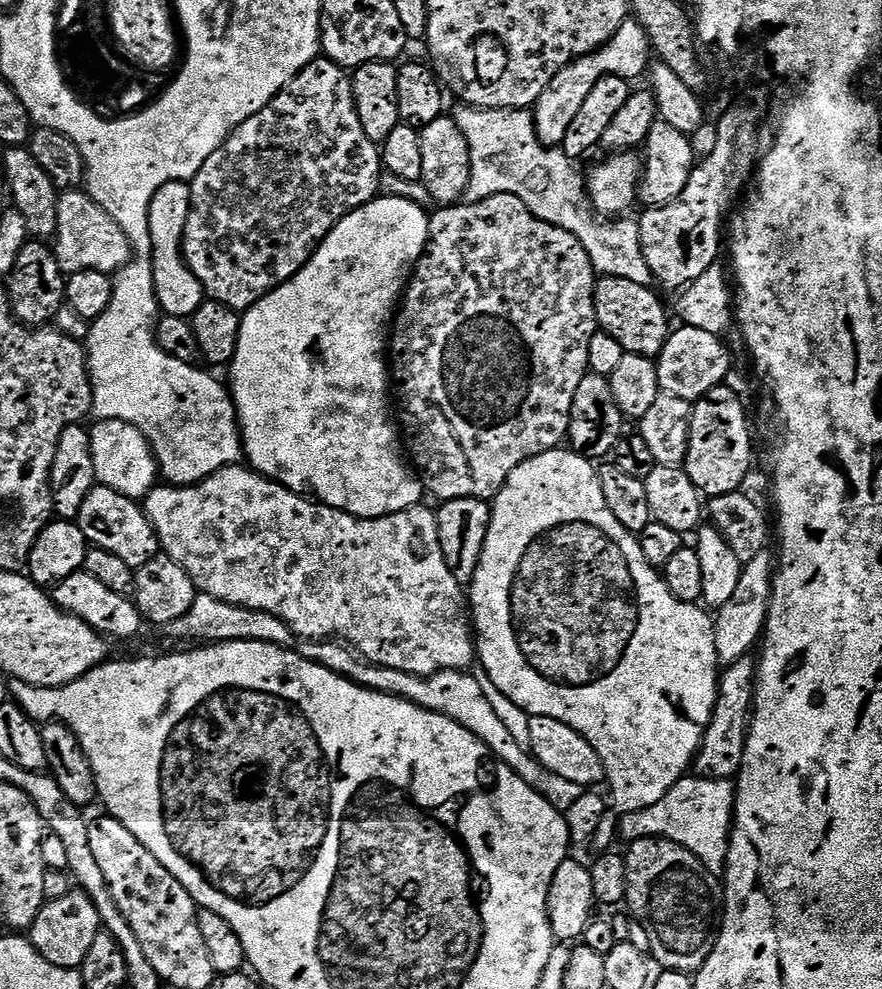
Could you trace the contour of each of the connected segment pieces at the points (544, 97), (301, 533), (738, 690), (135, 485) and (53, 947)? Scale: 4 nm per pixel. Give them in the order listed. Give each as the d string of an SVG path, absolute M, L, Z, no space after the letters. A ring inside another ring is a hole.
M635 19L624 20L610 42L604 44L596 52L580 56L566 65L551 80L546 90L539 96L532 108L537 138L544 147L559 147L565 138L570 124L574 122L579 107L586 102L586 95L604 76L620 77L634 82L645 75L650 64L650 47L648 37Z
M224 467L212 475L218 484L218 496L216 512L210 512L210 528L186 528L188 536L172 532L172 536L160 539L161 549L188 571L188 577L196 581L197 589L204 591L205 588L209 597L237 606L264 604L264 600L272 600L265 613L283 620L301 641L339 638L377 668L389 668L423 678L438 672L471 669L476 645L470 612L466 607L466 592L460 589L457 573L452 571L452 565L442 554L440 524L433 509L417 506L377 520L360 520L348 512L338 512L327 504L313 502L247 467L240 467ZM212 536L216 536L216 540L232 540L232 552L244 548L248 556L244 556L244 560L240 560L240 556L224 556L220 544L216 544L216 552L212 552L212 548L208 548ZM264 544L268 544L272 556L260 556ZM276 548L284 548L284 560L276 556ZM300 552L304 552L304 604L292 600L292 608L288 608L288 604L280 608L280 604L276 604L276 588L280 588L280 584L288 588L288 576L280 576L280 572L288 572L288 560L292 560L292 568L300 568L300 564L296 564Z
M748 658L738 660L727 665L719 673L716 705L694 761L694 772L697 777L706 780L731 781L740 771L744 747L748 741L757 669L757 665L753 661L751 664L750 661L751 659Z
M96 420L93 425L90 435L97 485L114 490L117 496L128 500L143 501L158 484L158 465L152 445L133 424L121 420Z
M76 890L69 896L60 896L57 900L49 899L41 908L38 918L34 918L31 928L27 929L26 936L33 951L45 963L53 968L76 970L87 958L87 952L101 926L99 914L93 908L92 901L83 891Z

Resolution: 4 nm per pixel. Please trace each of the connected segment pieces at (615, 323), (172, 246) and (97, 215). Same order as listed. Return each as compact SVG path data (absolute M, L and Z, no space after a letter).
M604 276L596 281L594 310L596 323L603 335L614 338L625 353L633 356L655 358L659 356L670 335L668 316L651 287L635 285L634 282L616 276Z
M175 180L155 192L148 211L148 230L152 250L152 283L159 309L174 317L188 318L204 302L203 288L183 261L183 236L189 214L190 186L185 181Z
M66 190L59 196L56 210L54 208L56 229L52 249L63 275L94 270L112 276L127 265L132 257L131 244L121 227L92 201L92 197L82 190Z

